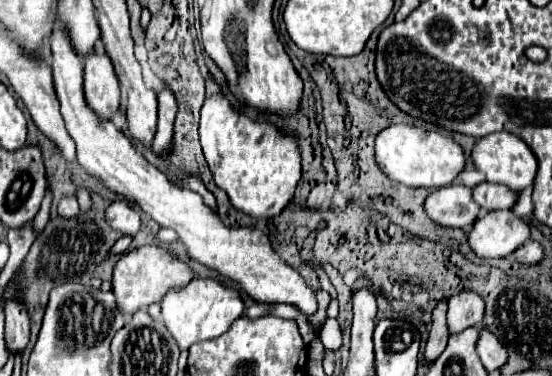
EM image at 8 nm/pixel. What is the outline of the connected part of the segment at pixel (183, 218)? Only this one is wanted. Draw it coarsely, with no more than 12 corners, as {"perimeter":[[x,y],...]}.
{"perimeter":[[62,28],[54,88],[78,164],[256,302],[316,310],[258,228],[226,228],[82,100]]}

